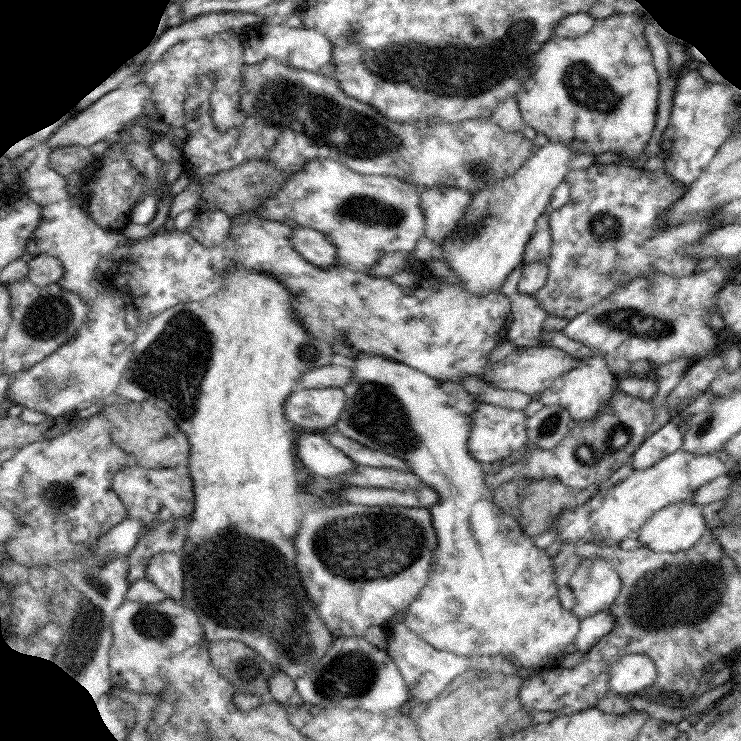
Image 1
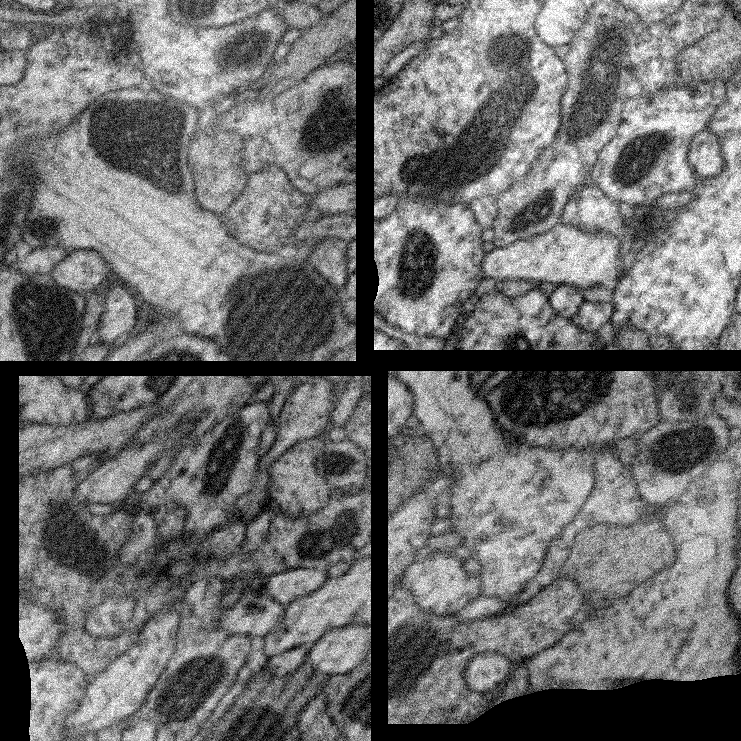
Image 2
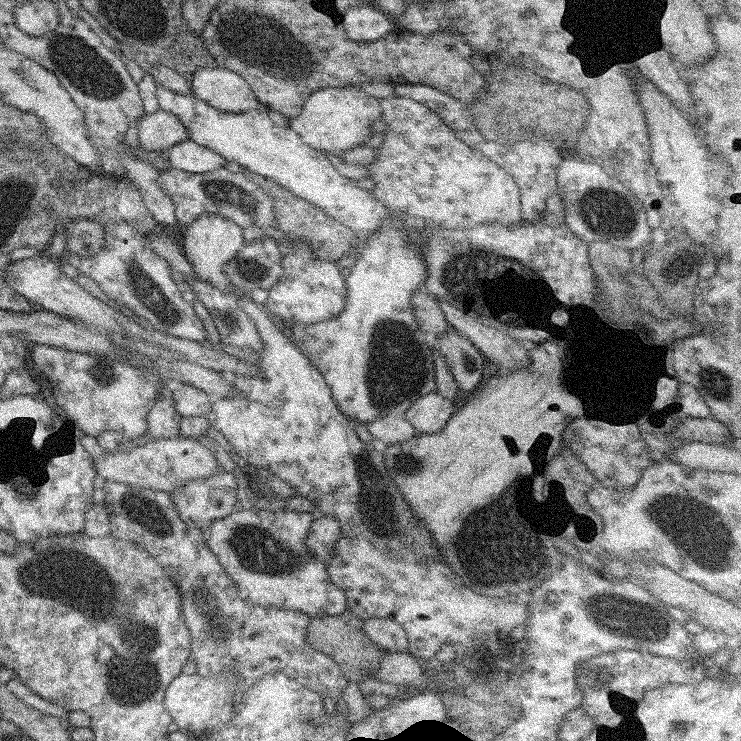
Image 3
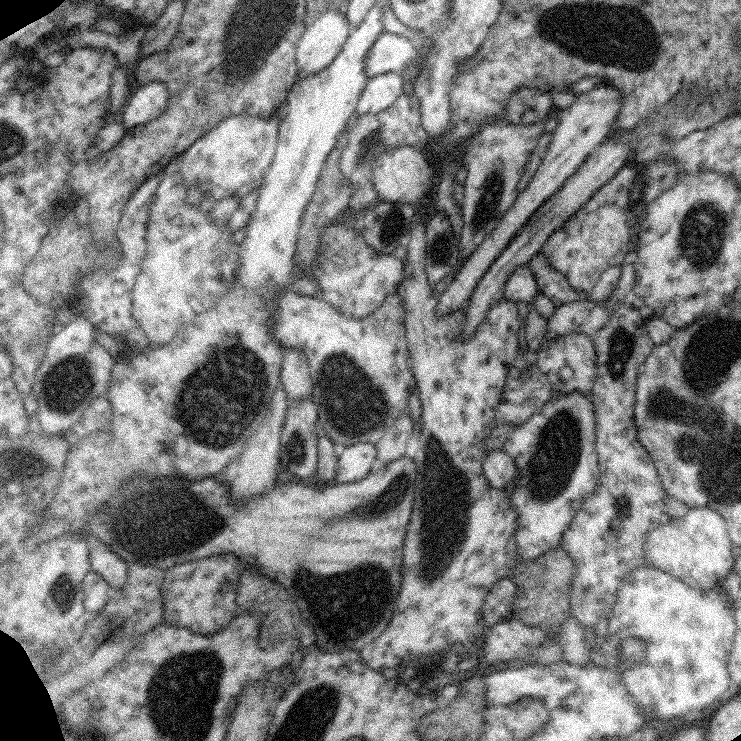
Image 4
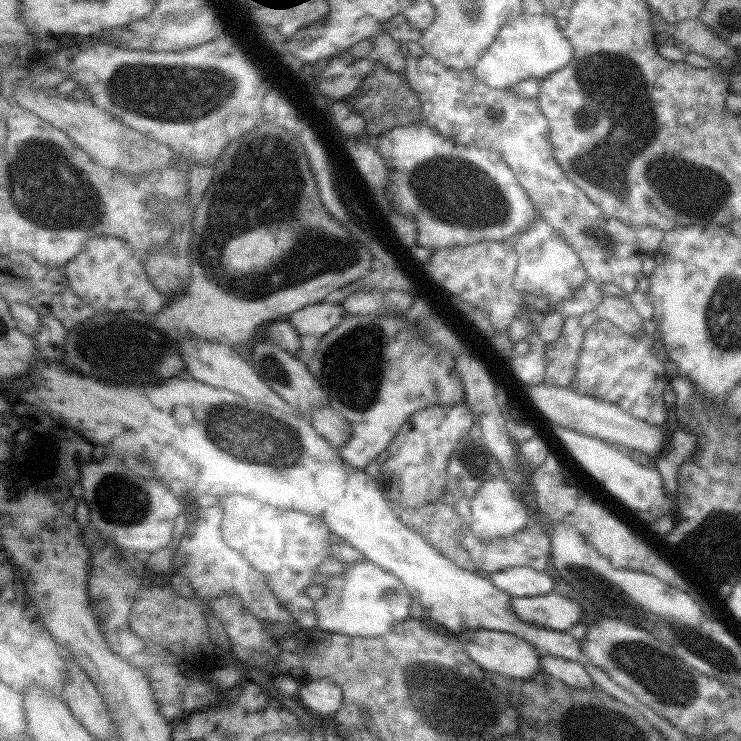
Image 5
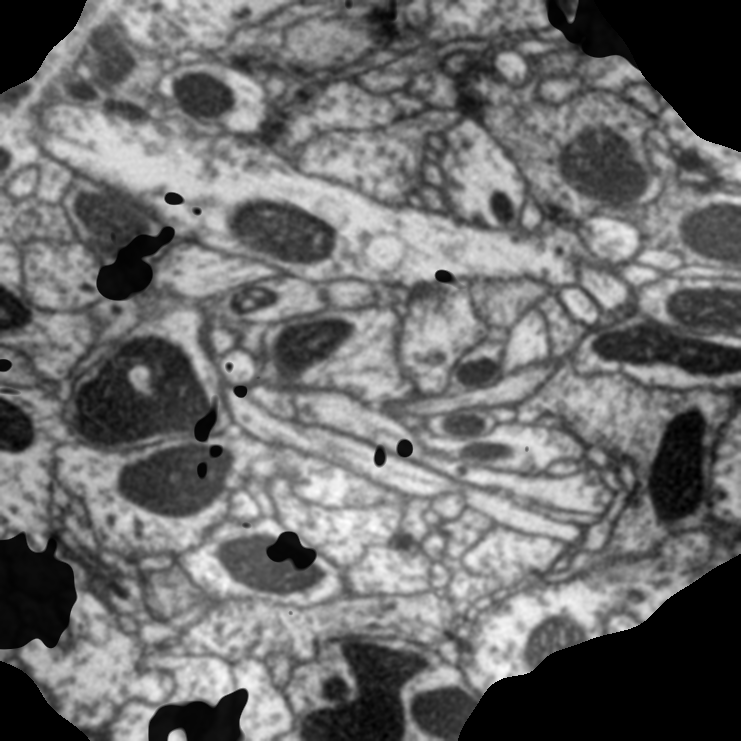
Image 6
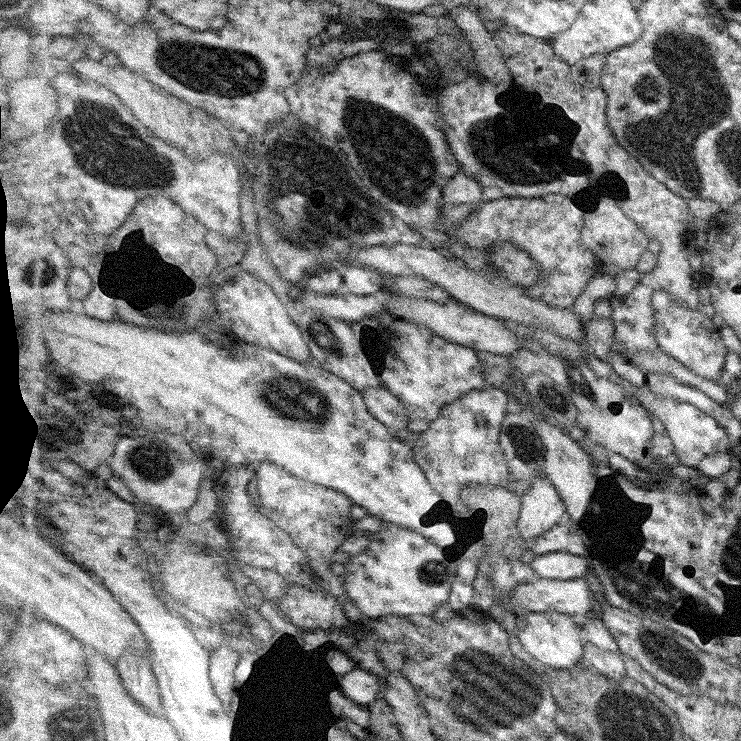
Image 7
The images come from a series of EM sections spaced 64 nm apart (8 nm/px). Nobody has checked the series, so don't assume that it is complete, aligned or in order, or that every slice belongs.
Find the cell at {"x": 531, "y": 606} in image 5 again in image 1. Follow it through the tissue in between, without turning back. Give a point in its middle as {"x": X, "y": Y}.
{"x": 711, "y": 431}

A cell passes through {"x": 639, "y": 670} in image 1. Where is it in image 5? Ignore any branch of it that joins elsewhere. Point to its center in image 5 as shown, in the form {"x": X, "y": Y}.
{"x": 325, "y": 696}

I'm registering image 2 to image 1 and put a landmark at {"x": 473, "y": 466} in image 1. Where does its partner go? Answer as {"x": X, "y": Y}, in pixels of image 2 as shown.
{"x": 423, "y": 403}

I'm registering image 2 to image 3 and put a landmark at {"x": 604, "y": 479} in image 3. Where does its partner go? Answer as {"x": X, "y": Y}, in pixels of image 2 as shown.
{"x": 255, "y": 185}

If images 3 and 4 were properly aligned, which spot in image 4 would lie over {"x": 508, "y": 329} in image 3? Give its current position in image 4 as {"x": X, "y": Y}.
{"x": 240, "y": 444}

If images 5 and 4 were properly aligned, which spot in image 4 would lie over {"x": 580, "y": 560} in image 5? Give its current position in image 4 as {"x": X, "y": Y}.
{"x": 433, "y": 88}

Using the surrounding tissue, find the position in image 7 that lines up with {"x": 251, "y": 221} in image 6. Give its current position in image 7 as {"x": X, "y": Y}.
{"x": 267, "y": 389}

